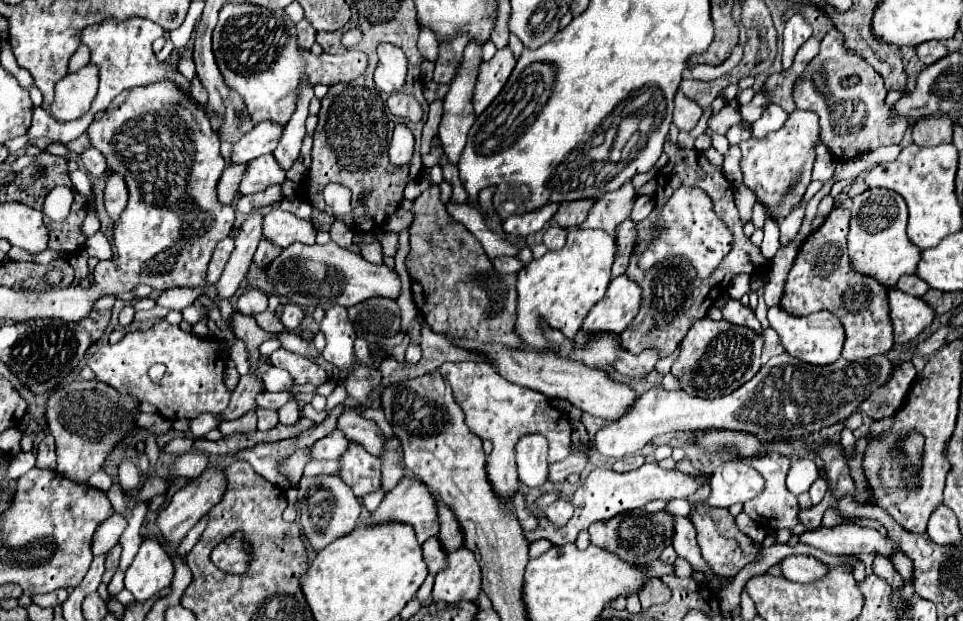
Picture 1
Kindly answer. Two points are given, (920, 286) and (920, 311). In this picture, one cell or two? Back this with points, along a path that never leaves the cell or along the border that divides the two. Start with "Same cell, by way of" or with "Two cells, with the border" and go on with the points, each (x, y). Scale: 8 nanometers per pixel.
Two cells, with the border (895, 287), (903, 291), (903, 293), (908, 293), (909, 295), (914, 295), (915, 297), (921, 298)

